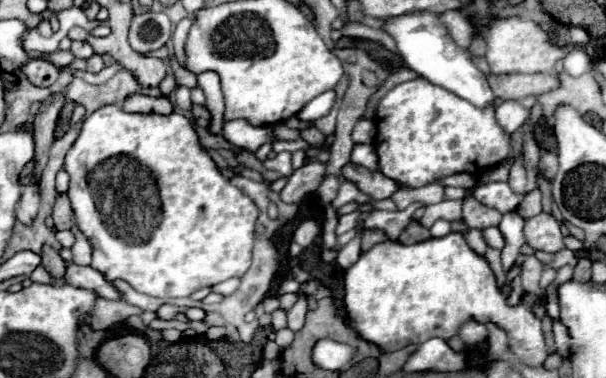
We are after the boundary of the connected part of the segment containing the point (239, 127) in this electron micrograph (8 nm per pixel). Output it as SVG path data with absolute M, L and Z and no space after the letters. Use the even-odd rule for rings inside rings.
M231 120L223 126L223 136L237 148L257 152L265 142L275 142L273 126L255 126L247 120Z

